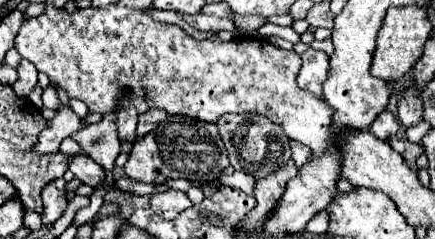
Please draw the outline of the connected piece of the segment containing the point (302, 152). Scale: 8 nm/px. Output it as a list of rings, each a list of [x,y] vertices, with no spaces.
[[[291,142],[291,152],[293,152],[293,160],[295,160],[297,168],[303,168],[303,164],[307,164],[309,158],[311,158],[311,150],[307,146],[303,146],[303,144]]]

